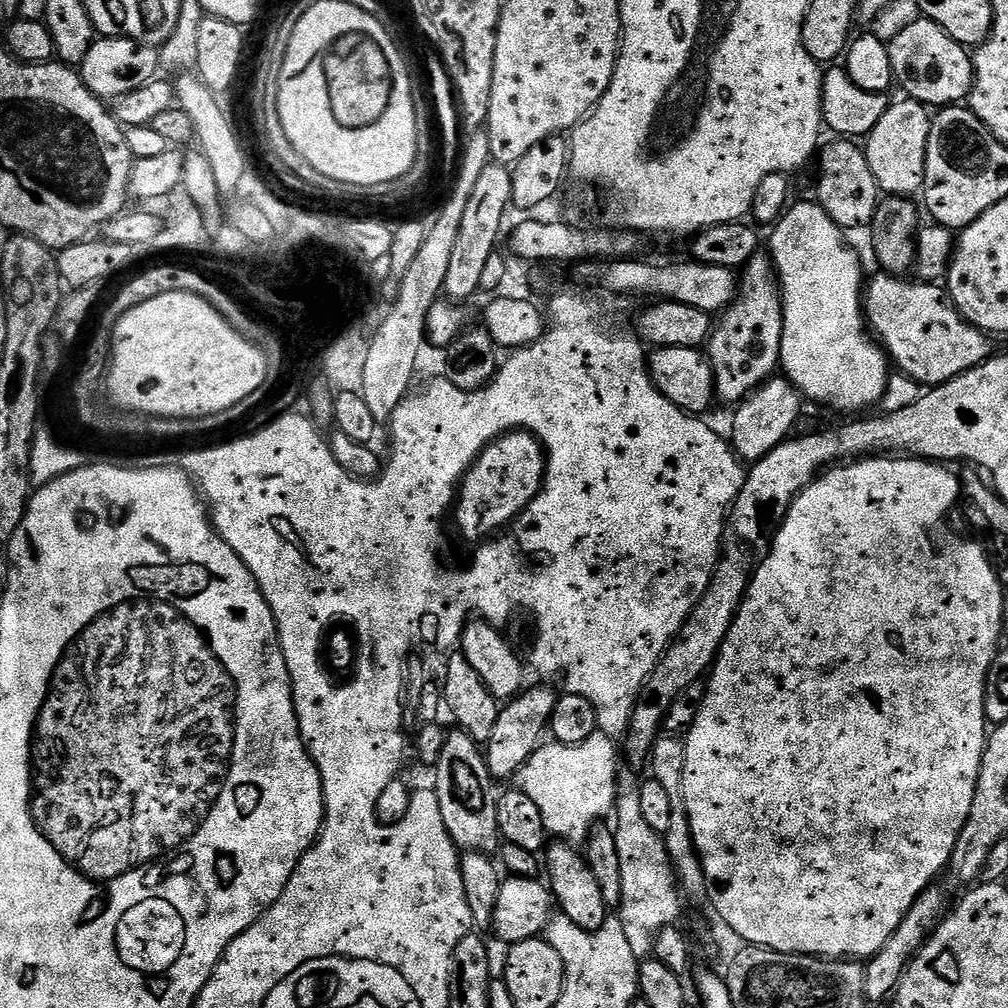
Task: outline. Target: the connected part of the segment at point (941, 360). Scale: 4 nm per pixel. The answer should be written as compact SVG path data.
M891 274L879 275L867 281L862 292L862 307L871 335L882 345L891 363L900 367L897 369L903 375L914 378L922 386L945 384L993 355L994 348L988 345L989 337L961 316L952 303L952 297L939 283L911 284L908 278Z

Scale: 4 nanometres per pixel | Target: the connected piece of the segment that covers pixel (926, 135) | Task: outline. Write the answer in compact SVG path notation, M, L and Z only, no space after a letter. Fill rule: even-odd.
M911 98L889 103L886 114L878 121L878 126L866 138L866 151L870 170L878 182L881 193L888 196L912 198L923 189L924 167L926 166L926 146L930 138L932 116L925 105Z

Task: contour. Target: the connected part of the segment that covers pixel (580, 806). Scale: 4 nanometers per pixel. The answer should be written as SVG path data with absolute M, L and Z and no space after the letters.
M597 730L594 734L590 734L590 738L586 738L586 742L547 744L537 748L536 753L520 767L520 771L514 777L515 787L525 792L536 803L538 810L542 810L542 818L549 837L573 846L583 845L588 839L588 831L604 818L607 812L609 815L614 804L614 793L617 788L616 768L612 763L616 760L617 741L607 736L605 732Z

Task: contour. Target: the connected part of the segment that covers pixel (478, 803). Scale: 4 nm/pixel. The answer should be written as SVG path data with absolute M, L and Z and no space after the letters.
M448 732L446 746L442 746L440 761L434 766L436 772L436 804L440 820L446 822L446 830L457 849L464 852L492 854L501 847L498 830L498 810L494 803L494 781L481 745L464 732Z

